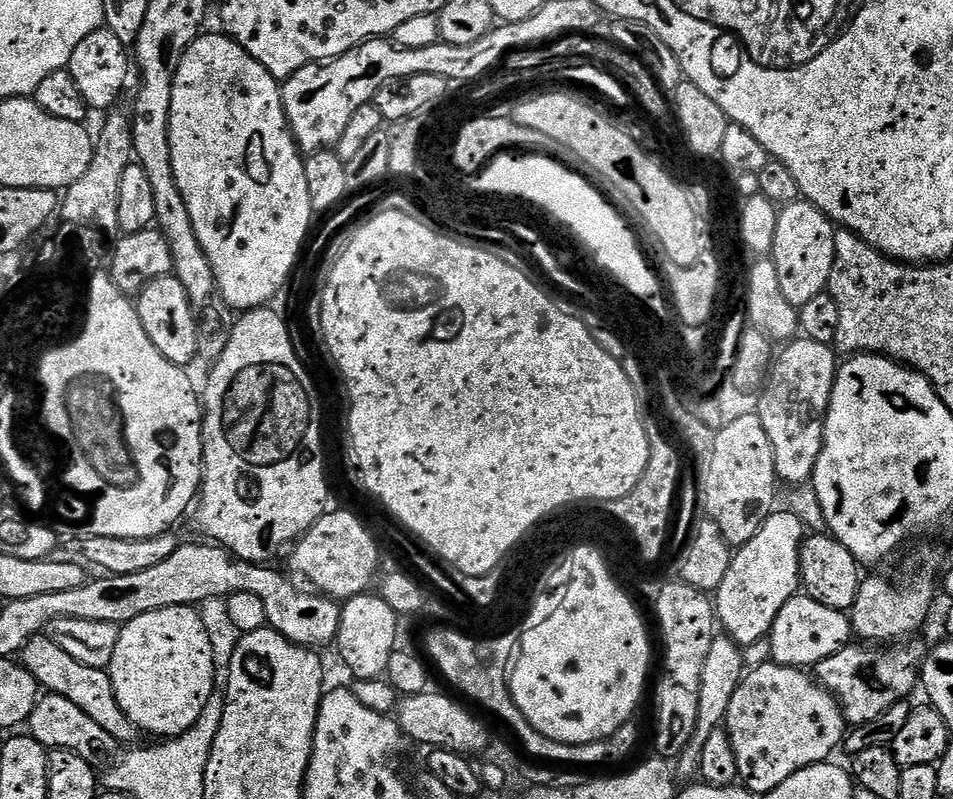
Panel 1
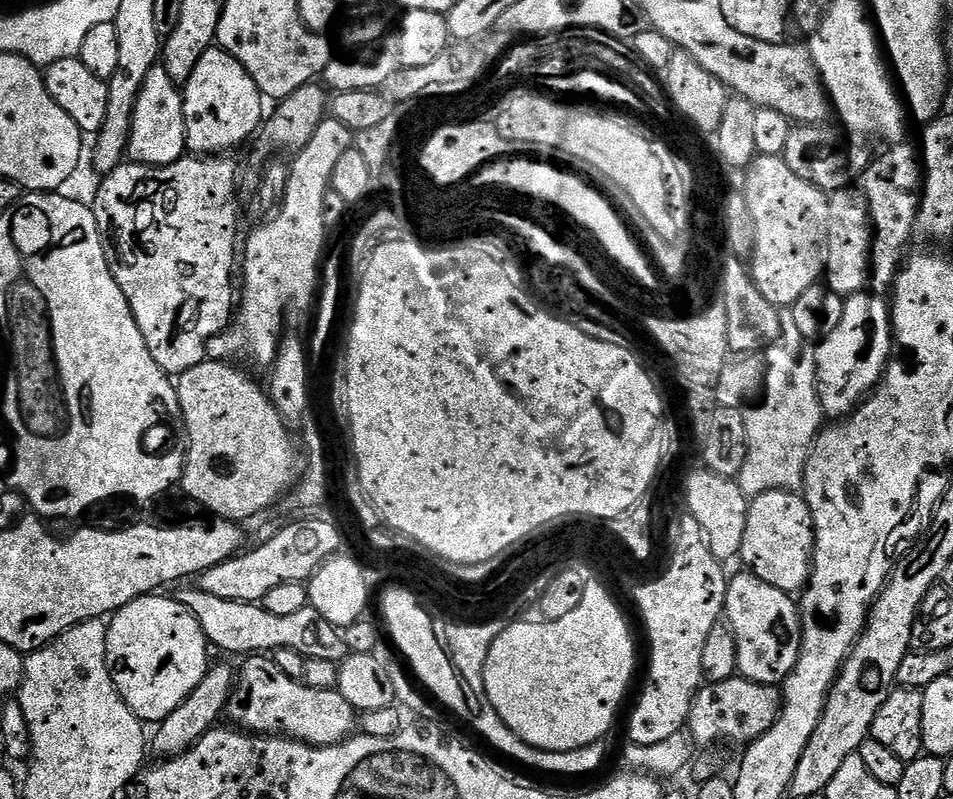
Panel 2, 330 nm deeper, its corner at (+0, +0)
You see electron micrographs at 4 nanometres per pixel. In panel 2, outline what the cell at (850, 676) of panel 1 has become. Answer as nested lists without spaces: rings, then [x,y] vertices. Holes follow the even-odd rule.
[[[739,674],[731,676],[729,680],[723,680],[722,682],[708,682],[701,687],[694,698],[692,709],[688,715],[686,731],[697,745],[724,744],[729,740],[732,744],[747,746],[753,740],[762,738],[762,734],[766,734],[766,730],[770,730],[770,726],[776,724],[776,720],[780,717],[781,703],[782,692],[779,687],[750,682]]]

